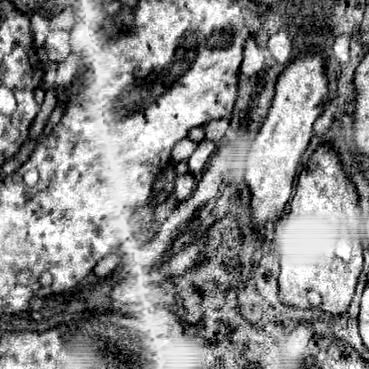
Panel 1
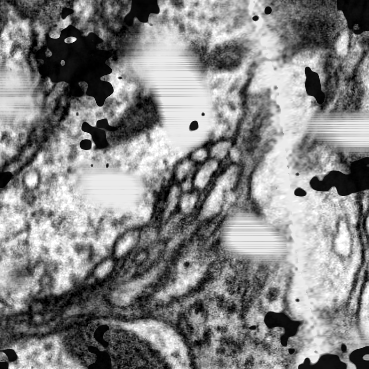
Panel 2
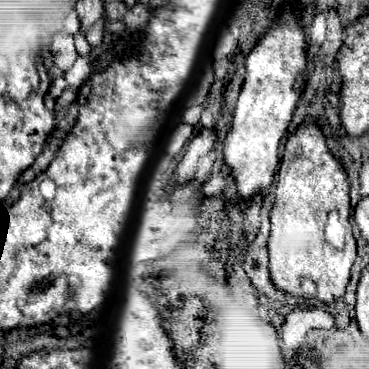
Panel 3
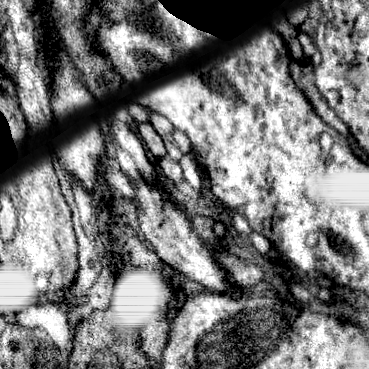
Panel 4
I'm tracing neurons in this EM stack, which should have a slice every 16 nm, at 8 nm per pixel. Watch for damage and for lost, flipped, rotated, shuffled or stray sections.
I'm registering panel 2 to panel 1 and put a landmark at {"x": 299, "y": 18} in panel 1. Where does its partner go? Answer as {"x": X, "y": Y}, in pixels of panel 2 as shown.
{"x": 297, "y": 15}

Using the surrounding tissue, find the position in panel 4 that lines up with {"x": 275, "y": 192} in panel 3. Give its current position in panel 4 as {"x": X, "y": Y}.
{"x": 58, "y": 179}

